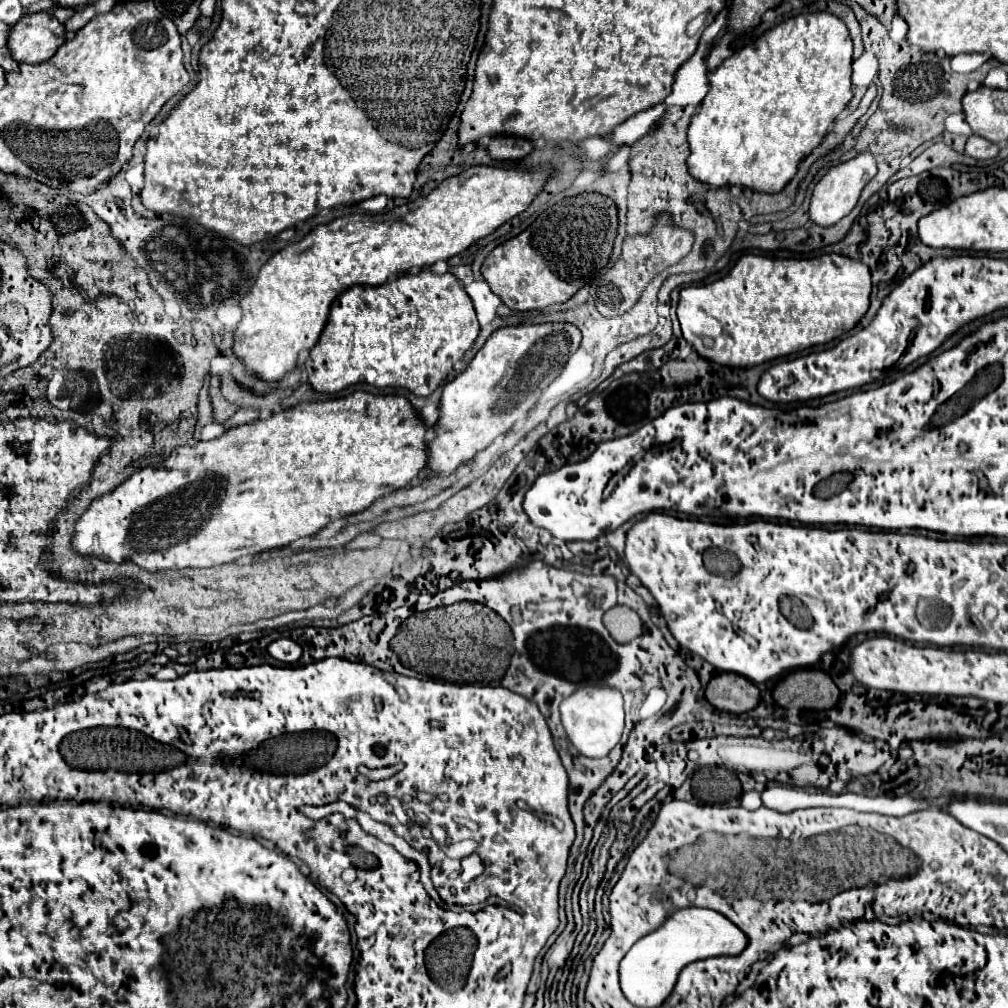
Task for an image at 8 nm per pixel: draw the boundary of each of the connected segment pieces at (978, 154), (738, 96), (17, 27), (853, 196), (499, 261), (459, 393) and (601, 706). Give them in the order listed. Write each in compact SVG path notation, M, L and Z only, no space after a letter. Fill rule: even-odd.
M971 135L967 139L967 155L975 157L975 159L991 159L999 153L999 145L991 143L979 135Z
M805 13L791 17L755 43L749 43L715 71L709 71L709 93L689 125L689 173L713 187L743 185L753 191L777 193L795 175L797 165L821 143L829 125L853 97L853 43L847 25L833 13Z
M51 13L23 15L9 31L7 47L17 63L43 63L65 43L65 27Z
M861 151L857 157L845 161L845 163L837 163L833 165L815 185L813 195L811 195L811 207L809 207L809 215L811 221L821 225L821 227L829 227L833 223L837 223L839 219L843 219L845 215L851 213L851 209L857 205L857 199L863 191L863 187L877 175L877 161L869 151Z
M583 193L555 203L523 233L495 247L487 255L481 275L509 309L543 309L567 301L609 263L615 235L617 209L613 201L599 193Z
M539 323L539 325L513 325L497 329L473 357L465 371L461 371L443 389L441 417L437 435L429 441L429 467L431 475L449 475L459 465L475 457L477 451L487 449L499 435L507 433L515 421L523 419L529 409L537 403L545 387L559 375L567 359L579 349L581 331L571 323Z
M585 685L561 703L561 723L573 747L591 759L607 757L623 733L623 697L617 689Z

